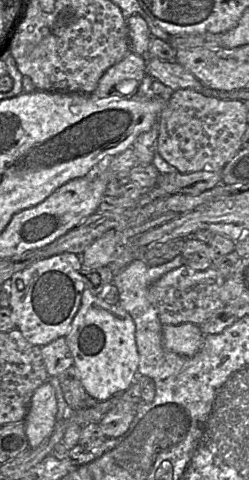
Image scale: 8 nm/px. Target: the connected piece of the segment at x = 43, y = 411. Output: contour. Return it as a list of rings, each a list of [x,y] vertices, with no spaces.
[[[49,381],[33,393],[24,419],[25,433],[30,448],[37,448],[51,434],[56,424],[57,399]]]

